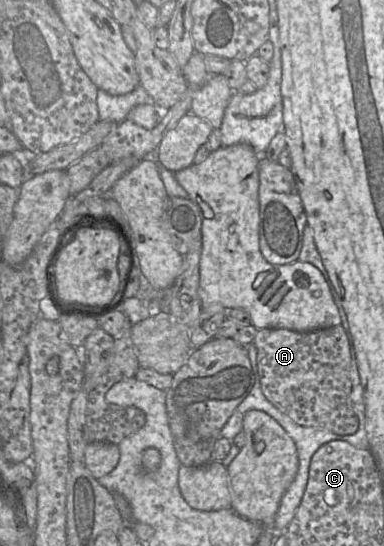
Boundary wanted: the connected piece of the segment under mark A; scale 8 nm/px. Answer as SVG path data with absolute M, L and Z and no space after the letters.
M341 325L308 333L260 329L252 345L257 350L256 378L266 399L296 424L352 435L359 427L352 399L351 352Z

